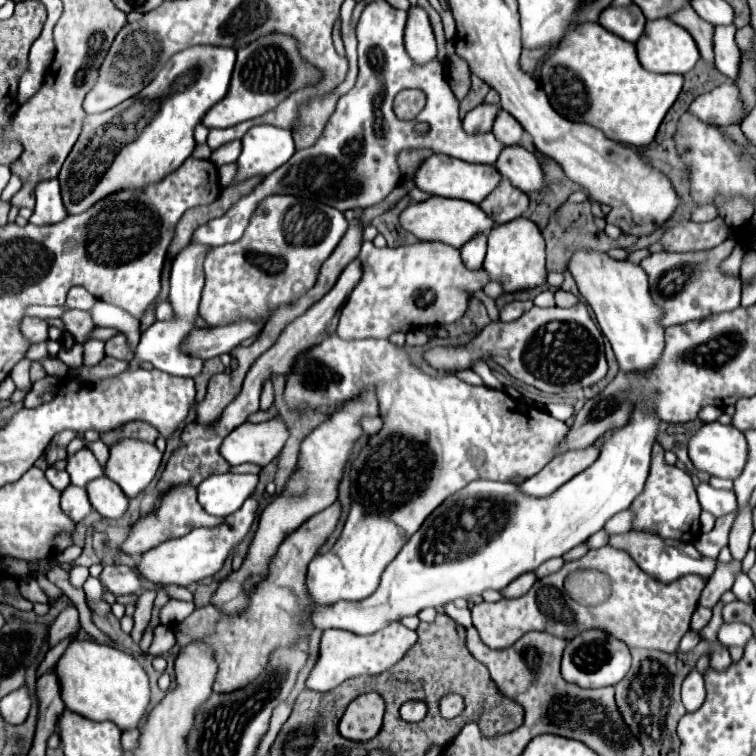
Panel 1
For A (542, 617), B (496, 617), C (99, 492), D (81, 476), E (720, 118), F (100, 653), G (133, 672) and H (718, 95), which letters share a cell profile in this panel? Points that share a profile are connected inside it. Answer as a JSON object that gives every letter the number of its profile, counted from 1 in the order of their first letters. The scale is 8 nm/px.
{"A":1,"B":1,"C":2,"D":3,"E":4,"F":5,"G":5,"H":4}

